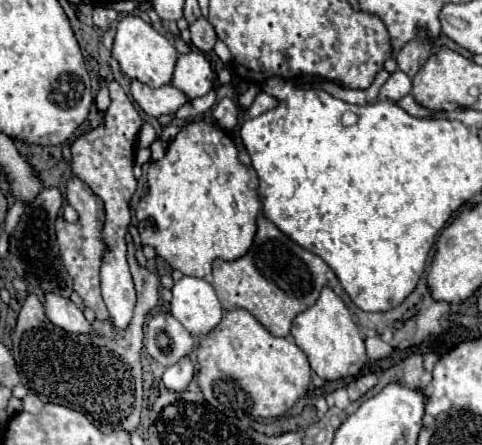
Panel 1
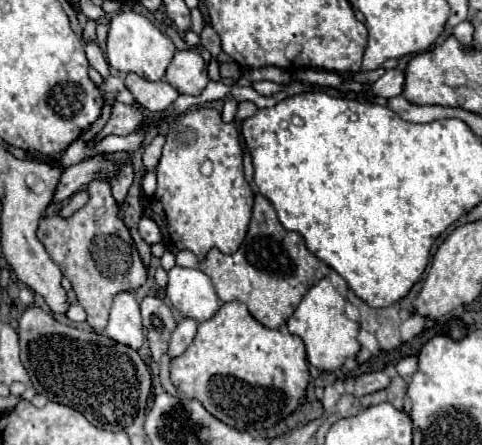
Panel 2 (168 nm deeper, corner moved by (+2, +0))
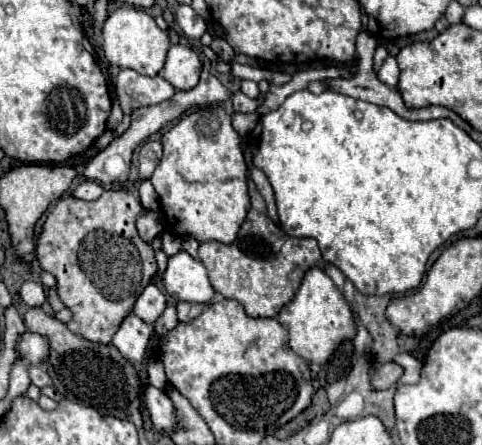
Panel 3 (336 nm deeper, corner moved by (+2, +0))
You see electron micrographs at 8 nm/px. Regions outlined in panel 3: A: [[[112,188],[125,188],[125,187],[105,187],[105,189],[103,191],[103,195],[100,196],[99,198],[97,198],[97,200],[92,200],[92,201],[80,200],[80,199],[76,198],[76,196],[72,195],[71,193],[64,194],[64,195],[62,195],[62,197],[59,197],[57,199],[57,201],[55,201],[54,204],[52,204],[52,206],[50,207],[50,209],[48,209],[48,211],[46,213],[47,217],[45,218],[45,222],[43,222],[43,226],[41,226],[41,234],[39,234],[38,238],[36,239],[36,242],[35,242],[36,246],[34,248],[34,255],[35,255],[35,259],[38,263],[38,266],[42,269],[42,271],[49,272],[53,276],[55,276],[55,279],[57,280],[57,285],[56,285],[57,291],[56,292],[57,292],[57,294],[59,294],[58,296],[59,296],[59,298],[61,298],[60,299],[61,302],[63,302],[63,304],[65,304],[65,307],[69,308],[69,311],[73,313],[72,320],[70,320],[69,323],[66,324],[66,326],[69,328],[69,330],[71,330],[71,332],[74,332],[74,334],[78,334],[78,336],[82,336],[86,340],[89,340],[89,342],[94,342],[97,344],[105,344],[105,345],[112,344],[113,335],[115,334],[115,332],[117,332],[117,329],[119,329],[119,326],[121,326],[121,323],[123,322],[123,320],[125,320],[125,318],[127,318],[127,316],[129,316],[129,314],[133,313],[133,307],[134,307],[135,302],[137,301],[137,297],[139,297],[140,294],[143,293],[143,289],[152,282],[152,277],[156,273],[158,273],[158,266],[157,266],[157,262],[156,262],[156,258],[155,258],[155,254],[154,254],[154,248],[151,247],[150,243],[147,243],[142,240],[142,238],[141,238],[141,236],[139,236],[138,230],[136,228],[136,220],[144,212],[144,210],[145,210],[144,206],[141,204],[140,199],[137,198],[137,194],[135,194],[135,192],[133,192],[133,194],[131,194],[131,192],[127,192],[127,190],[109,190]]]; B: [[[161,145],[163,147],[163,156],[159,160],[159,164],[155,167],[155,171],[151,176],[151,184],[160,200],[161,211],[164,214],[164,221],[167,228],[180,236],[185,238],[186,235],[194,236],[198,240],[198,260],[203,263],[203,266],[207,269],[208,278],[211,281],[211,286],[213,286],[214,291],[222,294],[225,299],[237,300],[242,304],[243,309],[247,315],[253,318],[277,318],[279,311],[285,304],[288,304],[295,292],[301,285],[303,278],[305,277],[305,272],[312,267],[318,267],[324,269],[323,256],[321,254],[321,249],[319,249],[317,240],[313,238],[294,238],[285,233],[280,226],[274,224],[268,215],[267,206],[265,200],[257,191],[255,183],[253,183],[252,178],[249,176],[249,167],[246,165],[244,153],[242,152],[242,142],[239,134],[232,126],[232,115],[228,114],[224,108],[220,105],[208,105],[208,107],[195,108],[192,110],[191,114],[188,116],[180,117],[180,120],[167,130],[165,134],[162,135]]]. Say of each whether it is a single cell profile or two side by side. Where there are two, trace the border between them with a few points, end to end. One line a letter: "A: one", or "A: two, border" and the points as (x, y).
A: one
B: two, border (249, 176), (246, 182), (249, 207), (235, 239), (230, 243), (215, 239), (200, 242)

